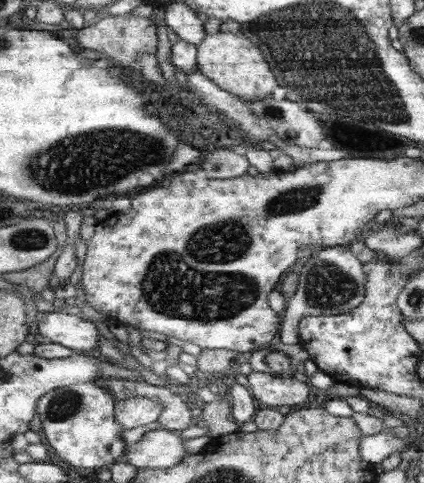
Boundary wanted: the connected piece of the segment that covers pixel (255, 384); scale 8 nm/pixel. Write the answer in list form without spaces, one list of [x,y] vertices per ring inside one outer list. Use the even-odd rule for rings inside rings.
[[[253,370],[247,378],[249,390],[261,406],[300,406],[314,397],[312,386],[308,386],[307,381],[296,380],[291,375],[284,377],[283,374]]]

